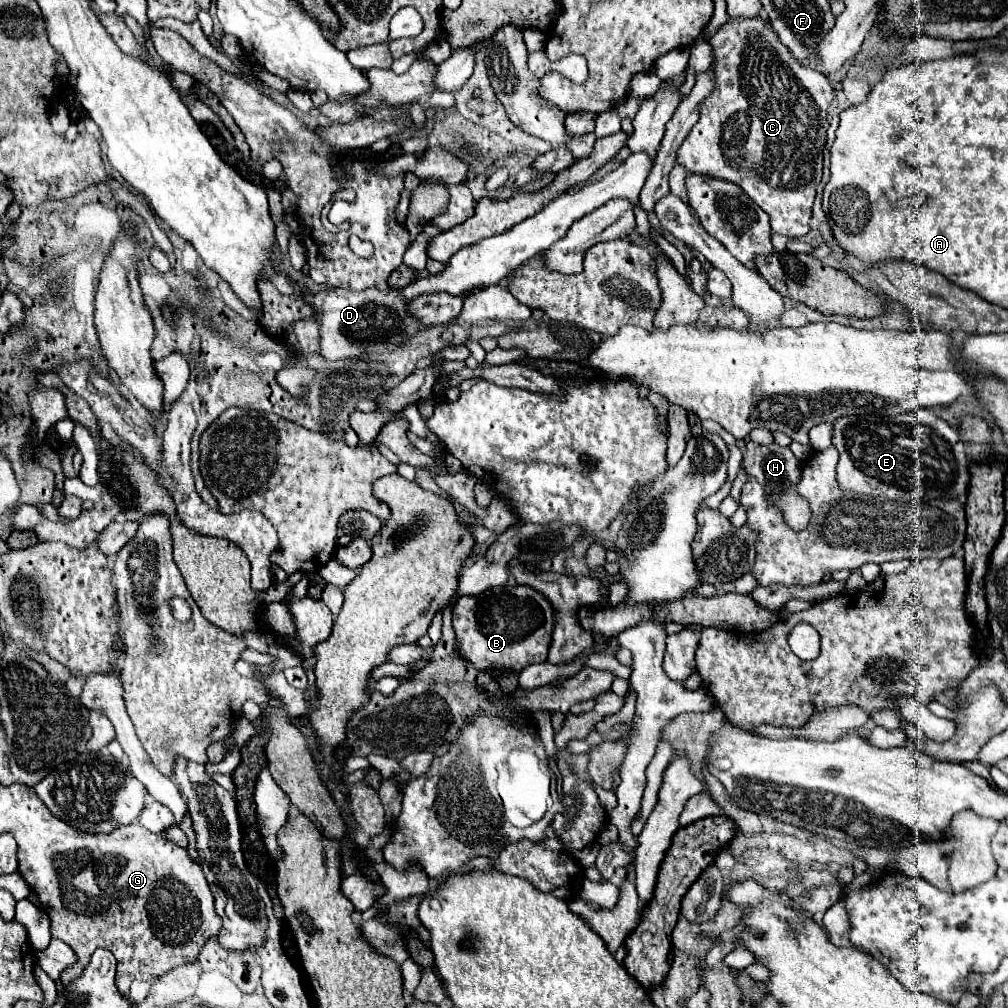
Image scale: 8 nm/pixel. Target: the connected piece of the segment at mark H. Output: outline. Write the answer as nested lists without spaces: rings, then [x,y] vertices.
[[[753,441],[747,443],[745,453],[743,453],[743,471],[747,471],[755,481],[759,481],[769,497],[773,499],[773,503],[777,503],[785,515],[785,521],[789,523],[797,523],[797,525],[807,525],[809,517],[811,517],[811,509],[809,503],[797,495],[797,481],[801,479],[801,471],[799,471],[799,461],[797,457],[791,453],[789,447],[781,447],[777,443],[771,445],[757,445]]]

